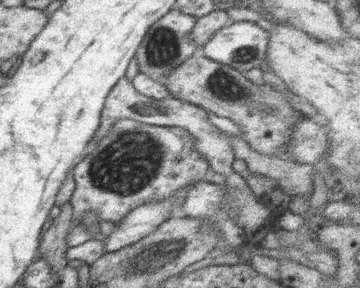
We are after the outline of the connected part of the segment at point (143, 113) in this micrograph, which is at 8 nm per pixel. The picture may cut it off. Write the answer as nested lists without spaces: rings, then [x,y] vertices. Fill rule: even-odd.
[[[124,76],[116,83],[116,86],[108,93],[101,112],[101,127],[97,128],[96,134],[93,136],[92,143],[99,143],[107,133],[110,132],[111,127],[121,121],[122,119],[134,119],[139,123],[150,125],[171,125],[180,128],[185,128],[197,139],[197,150],[203,154],[210,163],[210,169],[216,173],[231,173],[233,161],[239,156],[239,151],[234,150],[231,146],[231,140],[225,135],[223,131],[219,130],[209,122],[206,111],[198,105],[187,103],[181,99],[172,99],[168,97],[163,100],[155,100],[152,97],[147,97],[138,93],[134,88],[132,82],[127,80]]]

